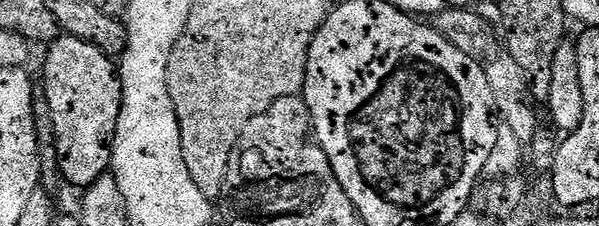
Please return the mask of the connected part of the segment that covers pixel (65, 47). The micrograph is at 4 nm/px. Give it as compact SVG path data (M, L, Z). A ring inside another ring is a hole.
M61 36L47 47L48 59L44 62L42 85L50 104L50 120L56 137L56 160L60 163L60 178L72 186L93 186L103 174L109 173L112 164L112 141L118 128L122 108L122 84L118 66L109 55L94 44L71 36Z

